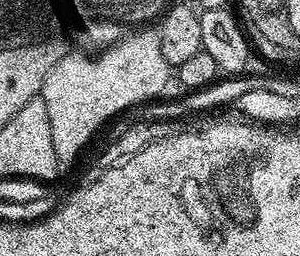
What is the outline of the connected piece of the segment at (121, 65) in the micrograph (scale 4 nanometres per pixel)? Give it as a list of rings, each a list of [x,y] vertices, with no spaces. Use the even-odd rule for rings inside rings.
[[[156,30],[126,34],[117,43],[94,54],[94,59],[88,59],[88,54],[79,54],[66,54],[47,73],[39,96],[47,105],[51,141],[55,141],[55,153],[62,164],[71,162],[112,115],[164,96],[169,79],[171,83],[171,64],[163,57],[161,37]]]

